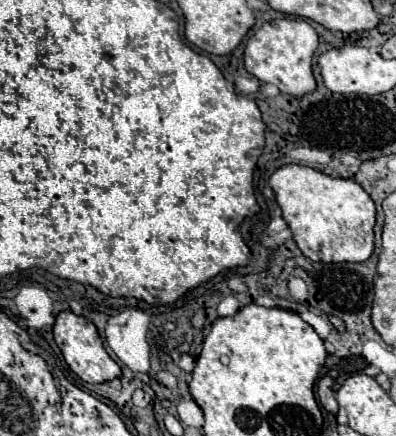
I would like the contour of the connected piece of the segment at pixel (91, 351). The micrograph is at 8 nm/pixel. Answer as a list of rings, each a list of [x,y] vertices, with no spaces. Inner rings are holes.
[[[60,312],[56,316],[56,322],[54,322],[54,340],[66,360],[66,364],[70,366],[70,370],[82,378],[84,382],[90,382],[90,384],[98,384],[98,382],[108,382],[112,378],[120,378],[120,366],[108,356],[108,352],[104,350],[102,346],[102,340],[96,332],[96,326],[86,320],[84,316],[76,316],[74,312]]]

